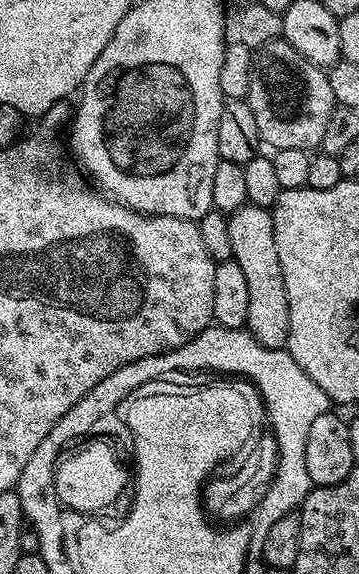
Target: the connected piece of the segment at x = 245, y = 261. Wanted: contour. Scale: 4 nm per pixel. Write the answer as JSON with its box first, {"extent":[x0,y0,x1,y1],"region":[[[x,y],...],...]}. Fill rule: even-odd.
{"extent":[229,203,289,349],"region":[[[246,203],[231,216],[229,233],[233,260],[243,269],[247,280],[249,303],[245,327],[267,349],[282,349],[289,332],[289,310],[287,309],[287,285],[283,285],[283,265],[279,265],[279,252],[275,250],[275,225],[273,212],[268,207],[256,207]]]}

